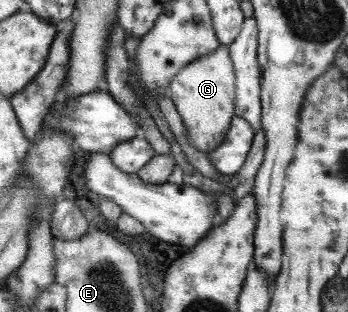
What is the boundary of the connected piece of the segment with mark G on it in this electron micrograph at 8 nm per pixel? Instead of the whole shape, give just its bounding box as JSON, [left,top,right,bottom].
[168,46,236,159]

